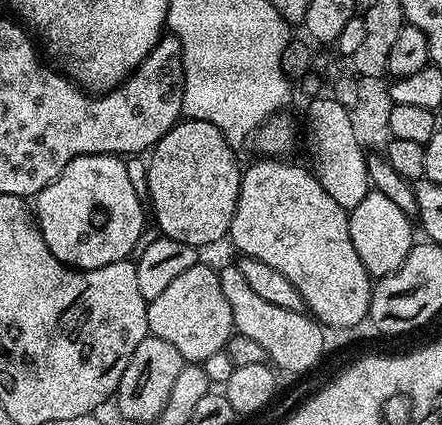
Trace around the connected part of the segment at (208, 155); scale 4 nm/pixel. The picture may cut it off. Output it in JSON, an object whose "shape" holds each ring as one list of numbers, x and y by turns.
{"shape":[[182,118,173,128,148,152,149,168,145,171,145,183,149,186,147,203,151,208,151,219,157,222,162,236,175,241,183,241,183,245,191,245,198,249,209,247,228,236,231,221,235,217,235,205,241,188,242,168,237,167,235,148,227,145,223,133,215,129,207,121,195,121]]}

